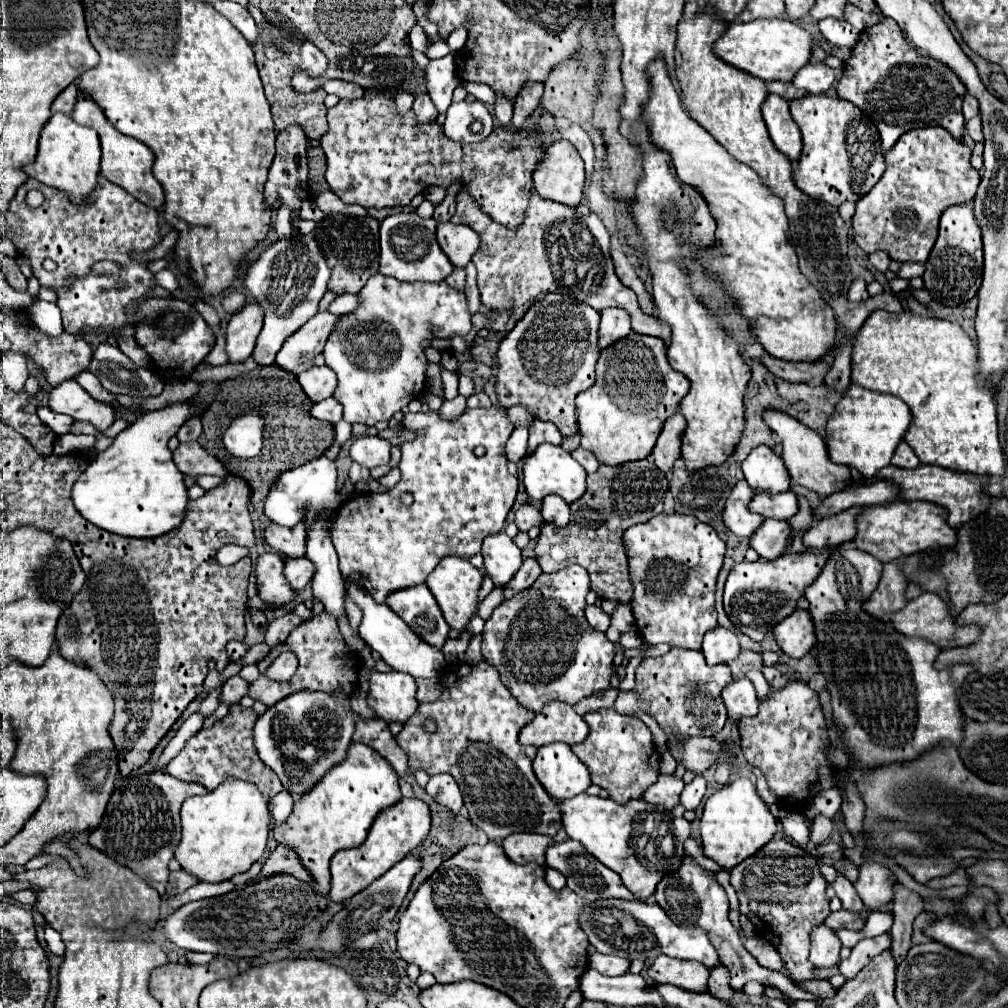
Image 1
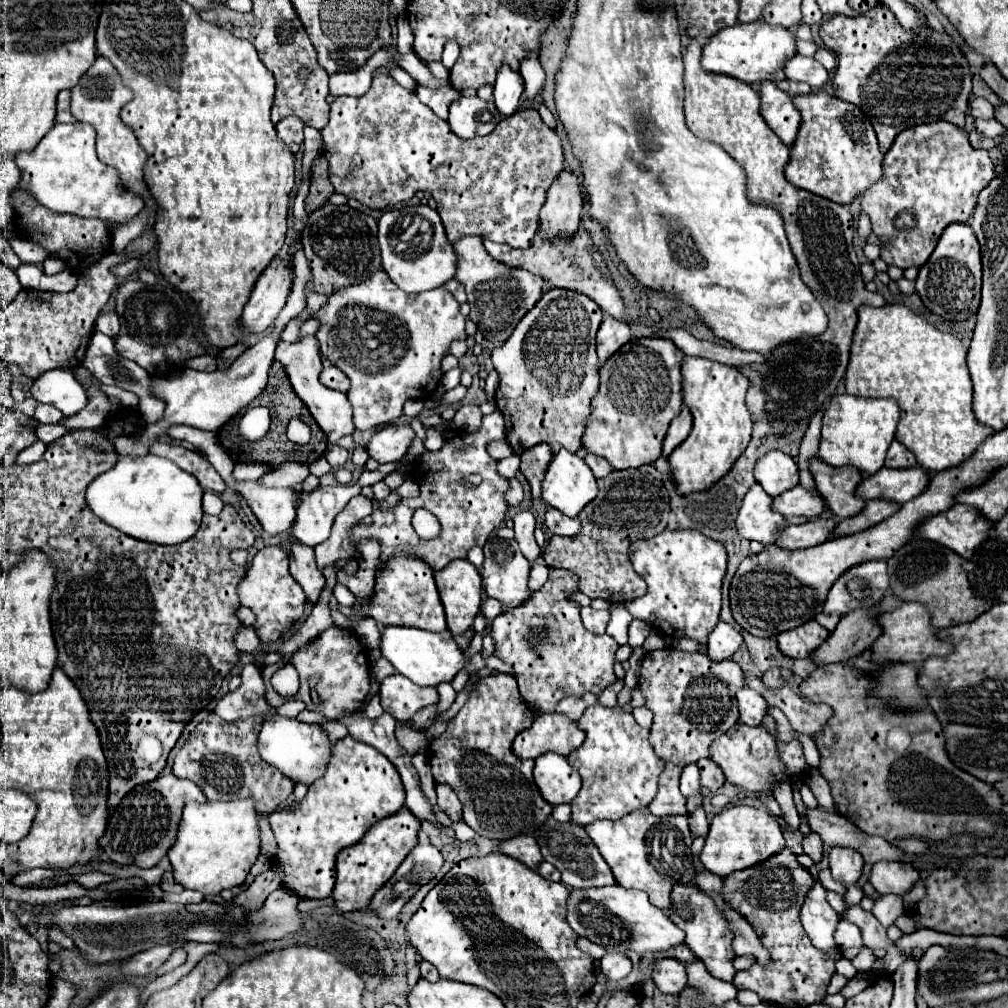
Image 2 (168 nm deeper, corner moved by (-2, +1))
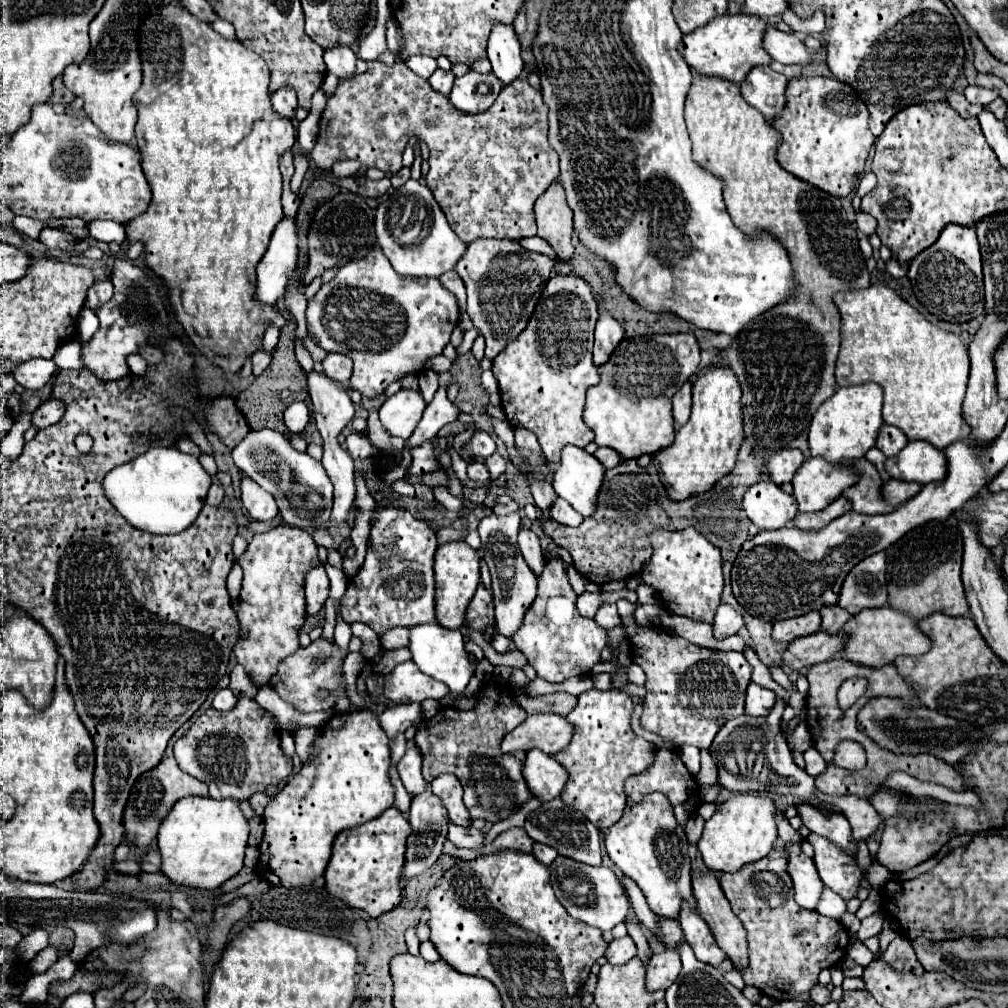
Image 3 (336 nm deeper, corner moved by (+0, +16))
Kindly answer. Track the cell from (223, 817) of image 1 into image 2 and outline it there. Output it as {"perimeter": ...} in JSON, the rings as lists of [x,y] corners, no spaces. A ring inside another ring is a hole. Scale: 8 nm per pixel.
{"perimeter":[[[252,799],[232,803],[188,803],[178,827],[178,839],[168,851],[176,883],[204,895],[218,895],[222,889],[246,881],[250,867],[260,855],[260,829]]]}

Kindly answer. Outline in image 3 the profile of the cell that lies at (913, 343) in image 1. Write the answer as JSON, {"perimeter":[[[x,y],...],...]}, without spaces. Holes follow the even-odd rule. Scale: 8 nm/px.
{"perimeter":[[[872,284],[866,290],[838,292],[834,302],[842,314],[842,344],[838,354],[838,386],[852,386],[864,382],[876,382],[884,388],[886,424],[902,428],[908,440],[924,440],[934,448],[944,450],[956,440],[970,436],[970,426],[962,416],[962,402],[968,382],[968,350],[962,340],[928,322],[916,308],[904,302],[892,288],[884,284]]]}

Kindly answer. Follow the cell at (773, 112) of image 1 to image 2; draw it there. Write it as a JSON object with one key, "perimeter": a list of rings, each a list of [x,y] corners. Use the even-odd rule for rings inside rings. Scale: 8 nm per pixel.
{"perimeter":[[[772,81],[760,83],[758,95],[762,119],[786,145],[792,145],[800,129],[800,113],[796,111],[792,97],[786,91],[778,89]]]}

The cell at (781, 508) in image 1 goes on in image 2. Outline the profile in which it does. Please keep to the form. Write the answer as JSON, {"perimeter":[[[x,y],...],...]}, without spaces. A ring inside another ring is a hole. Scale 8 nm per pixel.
{"perimeter":[[[802,485],[782,493],[780,497],[774,499],[774,511],[782,513],[784,517],[788,515],[802,515],[808,519],[816,519],[826,511],[826,503],[818,491],[804,489]]]}

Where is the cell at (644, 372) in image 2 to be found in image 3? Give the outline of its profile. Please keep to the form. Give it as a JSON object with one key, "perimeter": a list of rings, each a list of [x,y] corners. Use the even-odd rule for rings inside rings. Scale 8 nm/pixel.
{"perimeter":[[[650,334],[638,338],[624,338],[610,354],[610,360],[600,368],[600,382],[586,392],[584,422],[594,432],[598,446],[616,450],[622,458],[638,458],[642,454],[656,454],[674,442],[672,396],[700,370],[700,348],[694,334]]]}

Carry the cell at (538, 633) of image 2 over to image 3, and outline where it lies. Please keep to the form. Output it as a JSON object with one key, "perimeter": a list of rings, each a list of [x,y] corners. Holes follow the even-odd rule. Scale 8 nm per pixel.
{"perimeter":[[[552,558],[546,562],[544,572],[538,576],[538,596],[534,604],[526,610],[526,616],[522,620],[522,626],[518,632],[512,636],[512,644],[516,650],[520,650],[526,658],[528,664],[534,666],[536,674],[548,682],[564,682],[572,676],[588,676],[590,670],[602,662],[602,650],[606,648],[606,630],[598,626],[592,618],[584,618],[576,610],[576,592],[572,590],[568,582],[566,568],[560,558]]]}

